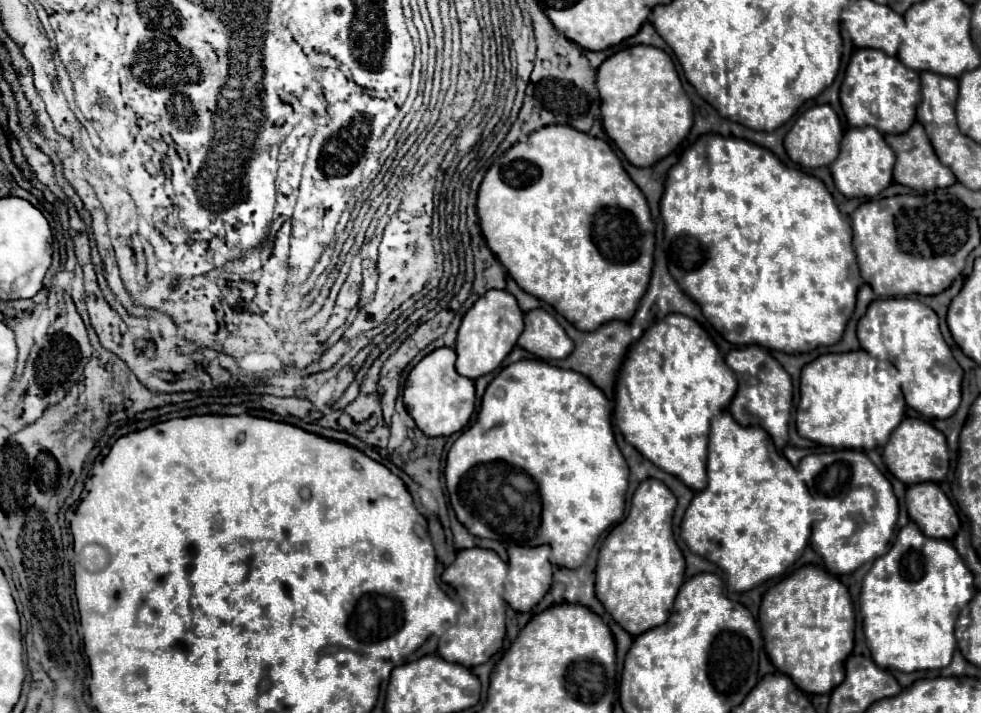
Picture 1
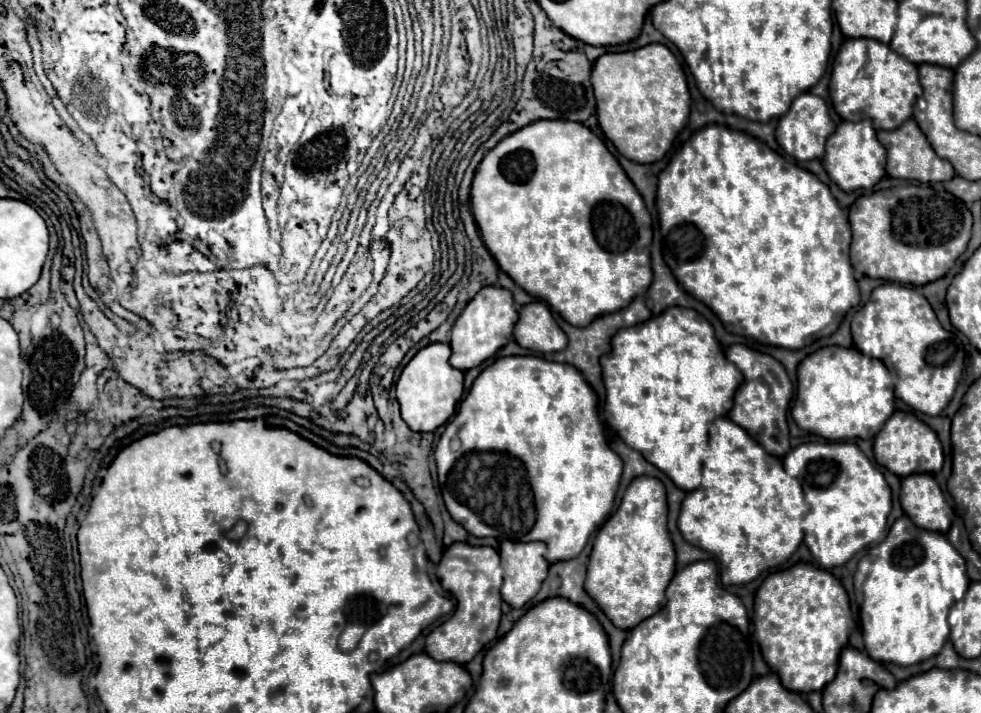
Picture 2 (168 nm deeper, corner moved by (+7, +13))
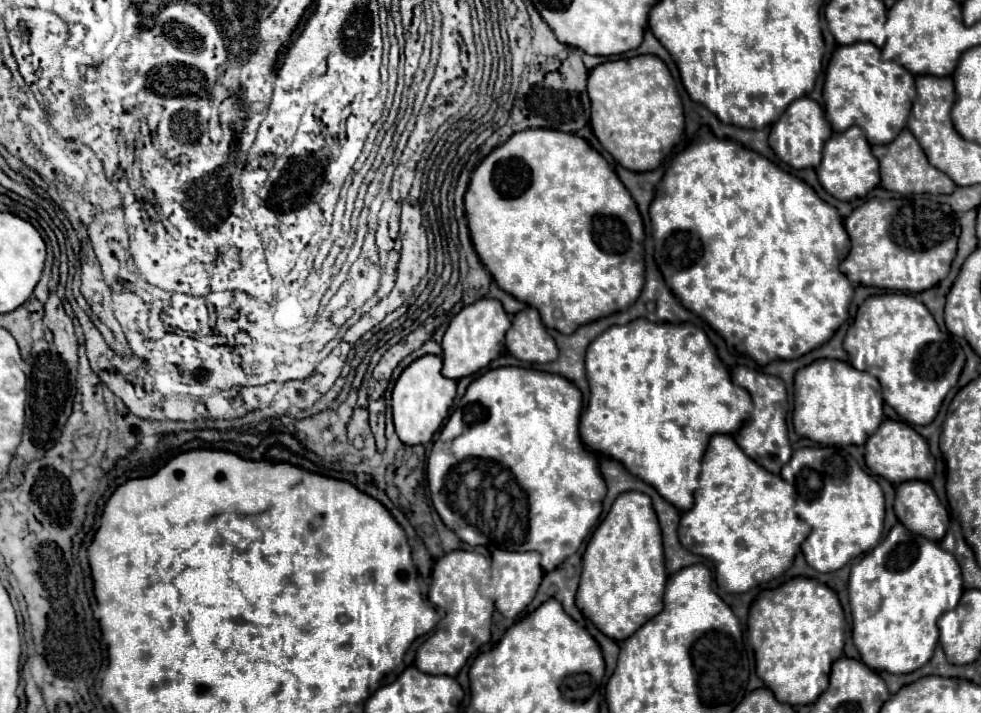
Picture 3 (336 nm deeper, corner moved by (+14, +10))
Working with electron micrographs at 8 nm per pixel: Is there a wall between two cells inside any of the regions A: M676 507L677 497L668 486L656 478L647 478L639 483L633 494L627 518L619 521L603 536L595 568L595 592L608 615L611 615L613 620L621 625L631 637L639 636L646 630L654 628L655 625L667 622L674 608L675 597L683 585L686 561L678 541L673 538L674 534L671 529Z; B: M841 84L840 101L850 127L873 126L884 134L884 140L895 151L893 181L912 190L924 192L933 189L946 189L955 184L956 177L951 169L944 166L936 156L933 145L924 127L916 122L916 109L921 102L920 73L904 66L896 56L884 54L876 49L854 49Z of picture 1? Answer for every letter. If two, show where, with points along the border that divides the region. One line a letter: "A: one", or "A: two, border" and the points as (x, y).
A: one
B: two, border (915, 120), (905, 131), (886, 133), (884, 135)

